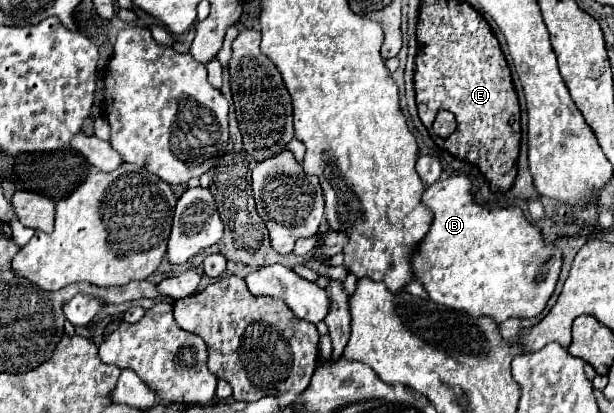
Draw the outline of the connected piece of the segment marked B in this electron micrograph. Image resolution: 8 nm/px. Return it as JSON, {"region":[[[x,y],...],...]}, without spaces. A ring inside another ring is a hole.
{"region":[[[452,176],[426,186],[422,192],[422,204],[432,210],[434,220],[428,234],[412,252],[410,264],[416,280],[422,282],[432,302],[472,316],[490,316],[496,324],[502,324],[508,318],[532,318],[544,310],[560,274],[562,252],[558,248],[552,252],[552,246],[544,242],[540,230],[524,218],[520,208],[488,210],[478,206],[470,196],[470,180],[466,176]]]}

